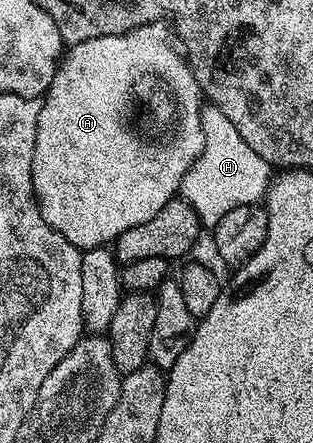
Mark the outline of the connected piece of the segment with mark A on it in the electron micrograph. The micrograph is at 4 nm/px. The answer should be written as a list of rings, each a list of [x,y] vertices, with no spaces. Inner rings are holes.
[[[159,20],[150,21],[149,24],[141,27],[138,25],[128,34],[97,36],[84,42],[74,43],[62,55],[59,66],[55,69],[51,86],[41,98],[43,107],[37,116],[37,140],[33,148],[33,172],[31,173],[35,196],[39,199],[39,211],[45,224],[61,232],[61,236],[65,236],[65,240],[69,240],[69,244],[73,244],[80,252],[114,243],[115,239],[121,236],[121,232],[129,232],[129,228],[137,228],[137,224],[145,224],[145,220],[153,220],[153,216],[157,216],[157,212],[161,212],[165,204],[176,201],[177,195],[183,189],[183,181],[189,168],[203,154],[207,131],[205,114],[203,118],[205,98],[200,91],[199,81],[191,71],[191,63],[173,41],[172,31]]]

